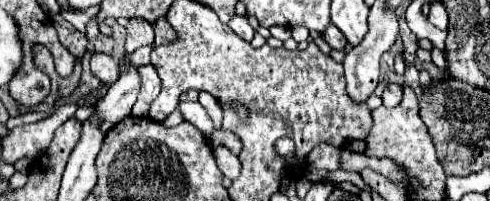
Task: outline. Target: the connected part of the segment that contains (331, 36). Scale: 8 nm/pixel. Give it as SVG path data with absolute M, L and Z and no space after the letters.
M329 24L327 30L323 32L323 40L325 40L331 48L335 48L335 50L343 50L345 44L347 44L345 36L341 36L341 32L337 32L337 28L333 28L333 24Z

